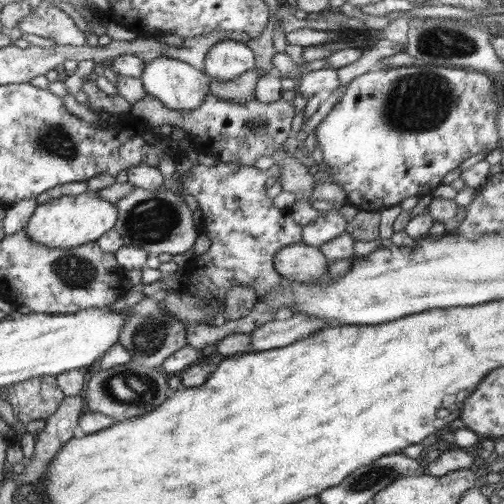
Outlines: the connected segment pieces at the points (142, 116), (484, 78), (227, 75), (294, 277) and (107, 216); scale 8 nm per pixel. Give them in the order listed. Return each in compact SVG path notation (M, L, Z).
M208 92L200 107L190 112L182 112L164 106L154 96L146 94L144 99L131 106L130 114L152 127L170 124L172 127L181 128L186 132L185 136L196 142L198 153L212 156L217 162L255 166L258 158L272 156L272 152L276 152L290 138L294 106L292 102L278 100L274 103L262 103L255 98L248 103L234 103Z
M430 64L391 67L389 69L377 66L348 83L346 92L340 102L332 108L331 112L320 122L318 129L316 129L318 146L322 150L323 158L328 160L327 170L329 174L332 174L333 182L340 184L344 192L346 192L346 202L360 211L382 211L390 208L390 206L399 205L405 198L410 198L410 196L424 197L432 194L436 187L442 183L441 180L449 172L458 168L466 158L470 158L474 154L480 154L480 152L488 154L492 150L499 148L501 142L497 127L497 116L501 112L501 107L497 96L500 95L501 89L494 87L493 80L481 71Z
M234 39L220 40L220 42L212 45L205 56L204 72L209 73L212 80L234 80L239 75L244 75L246 71L250 71L255 65L254 51L243 41Z
M291 244L276 254L276 269L286 281L316 283L329 272L328 259L319 247Z
M87 191L78 196L64 196L38 205L25 226L25 233L36 245L54 249L81 247L86 243L97 242L106 232L110 232L116 226L117 218L116 204L102 200L95 191Z

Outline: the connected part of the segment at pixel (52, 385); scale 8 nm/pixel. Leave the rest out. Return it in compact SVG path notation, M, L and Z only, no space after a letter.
M39 376L25 382L4 387L7 400L20 422L46 420L64 402L65 393L57 384L56 377Z

